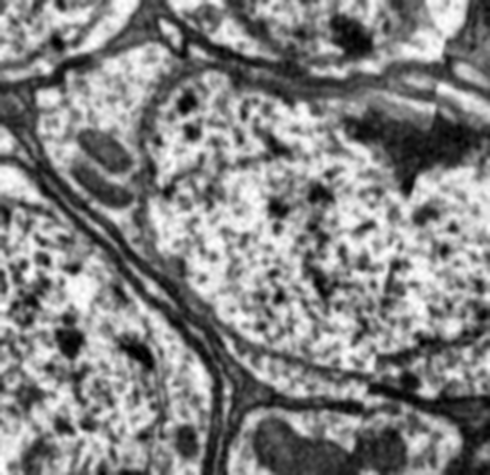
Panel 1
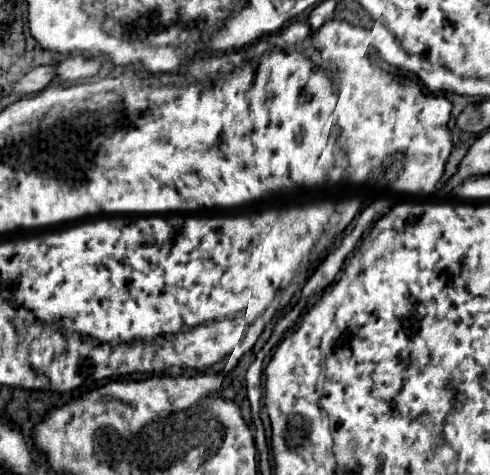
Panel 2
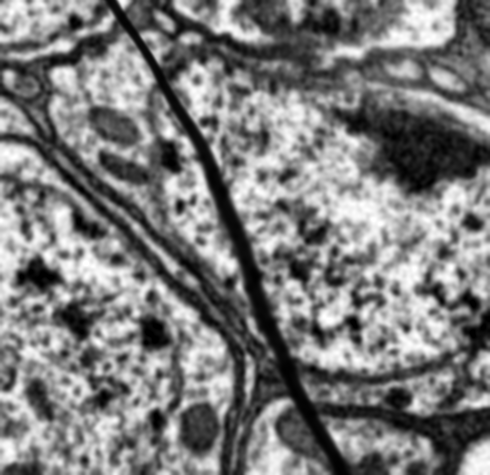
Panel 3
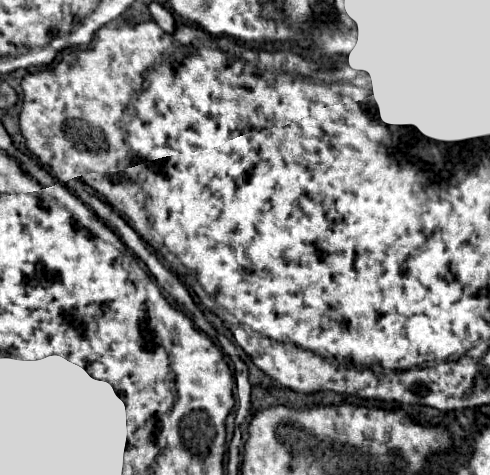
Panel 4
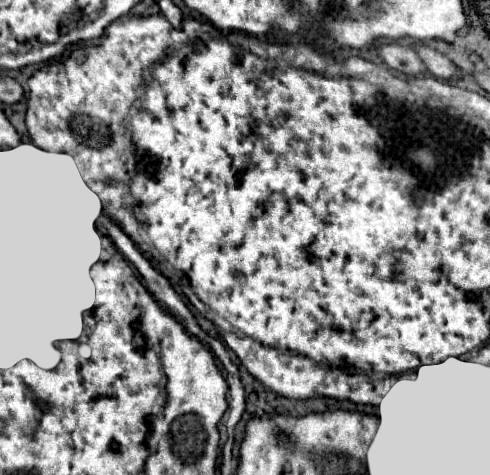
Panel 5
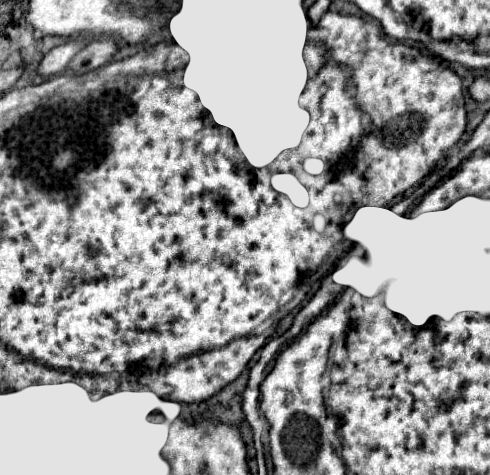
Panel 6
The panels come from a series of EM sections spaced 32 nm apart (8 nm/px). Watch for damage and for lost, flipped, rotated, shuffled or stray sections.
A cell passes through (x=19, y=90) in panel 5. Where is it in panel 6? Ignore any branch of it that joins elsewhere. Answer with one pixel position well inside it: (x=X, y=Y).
(x=489, y=86)

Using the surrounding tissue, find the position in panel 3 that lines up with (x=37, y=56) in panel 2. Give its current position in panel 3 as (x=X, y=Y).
(x=449, y=60)

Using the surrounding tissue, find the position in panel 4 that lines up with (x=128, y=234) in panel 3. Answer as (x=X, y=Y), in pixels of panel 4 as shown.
(x=121, y=240)

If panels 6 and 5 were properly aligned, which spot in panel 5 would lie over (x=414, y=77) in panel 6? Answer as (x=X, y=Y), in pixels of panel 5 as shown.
(x=75, y=77)

